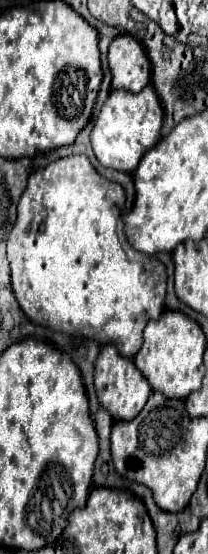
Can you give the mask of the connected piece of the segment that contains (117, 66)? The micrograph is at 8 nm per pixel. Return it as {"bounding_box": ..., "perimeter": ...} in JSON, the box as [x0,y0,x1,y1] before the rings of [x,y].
{"bounding_box":[109,34,151,92],"perimeter":[[[119,34],[109,46],[109,68],[113,74],[113,88],[139,92],[149,84],[151,64],[143,44],[131,34]]]}

